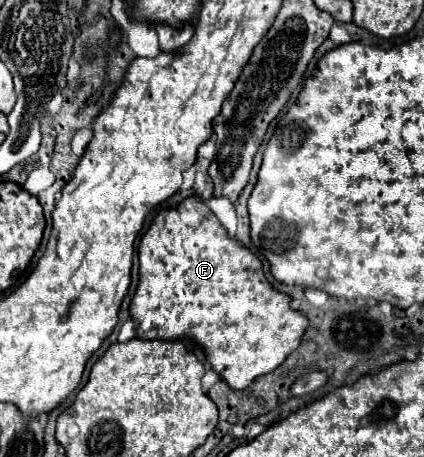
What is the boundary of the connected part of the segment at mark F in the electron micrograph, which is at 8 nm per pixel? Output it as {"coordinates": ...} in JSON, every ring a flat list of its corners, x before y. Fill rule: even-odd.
{"coordinates":[[201,196,185,198,177,208,161,210,139,242,139,284,131,300,131,318,139,322,137,338,173,340,183,334,205,348,211,368,235,390,273,372,299,348,309,318,291,308,291,296,277,292,265,278,261,260,239,240,231,238]]}

